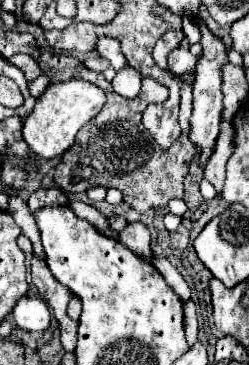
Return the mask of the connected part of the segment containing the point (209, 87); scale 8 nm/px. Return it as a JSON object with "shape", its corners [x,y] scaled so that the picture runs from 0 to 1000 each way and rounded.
{"shape":[[[807,60],[807,121],[815,121],[815,142],[799,153],[799,175],[783,192],[783,225],[775,225],[775,307],[759,323],[759,384],[783,395],[791,416],[799,416],[799,455],[815,460],[839,438],[839,427],[863,411],[863,384],[880,373],[880,307],[896,301],[888,290],[888,252],[880,252],[880,230],[888,230],[888,208],[880,208],[880,181],[896,181],[912,170],[912,148],[904,148],[904,126],[880,104],[863,104],[839,77]]]}

